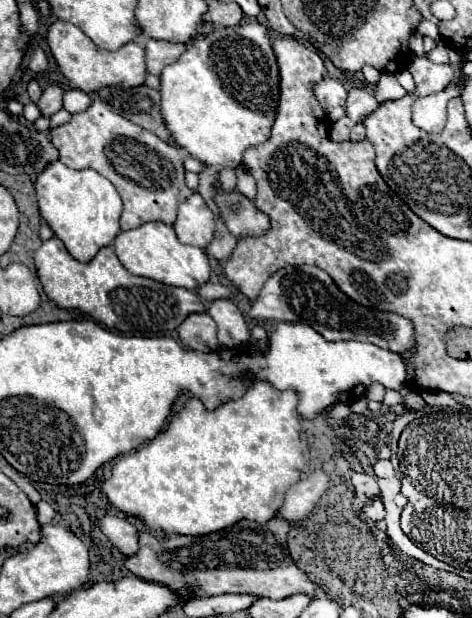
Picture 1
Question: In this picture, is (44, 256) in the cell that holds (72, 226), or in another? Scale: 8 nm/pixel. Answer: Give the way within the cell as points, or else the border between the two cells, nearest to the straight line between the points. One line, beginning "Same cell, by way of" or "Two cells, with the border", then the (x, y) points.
Two cells, with the border (55, 237), (62, 240), (72, 258), (83, 263), (93, 260), (94, 256), (102, 248), (113, 245)

